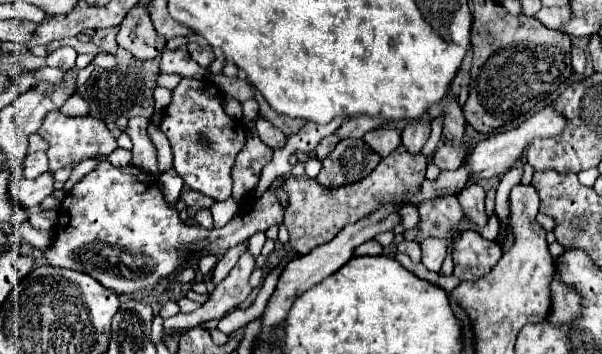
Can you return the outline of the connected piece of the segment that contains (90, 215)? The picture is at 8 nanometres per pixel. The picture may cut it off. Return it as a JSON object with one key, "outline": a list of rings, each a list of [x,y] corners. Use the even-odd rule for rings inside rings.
{"outline":[[[102,161],[76,183],[60,203],[52,243],[42,249],[46,263],[82,271],[114,293],[136,293],[152,289],[160,279],[172,275],[194,255],[224,253],[258,231],[282,225],[284,209],[272,191],[266,191],[246,217],[236,217],[222,229],[186,225],[180,219],[180,213],[168,207],[158,183],[144,177],[146,175],[134,165],[112,167]],[[200,241],[208,241],[208,245],[204,247]]]}

